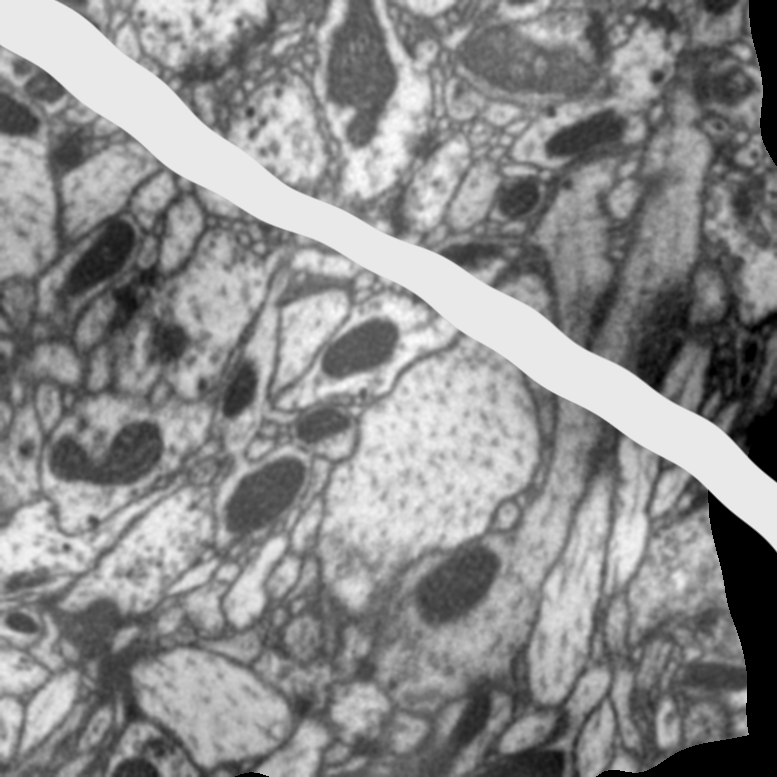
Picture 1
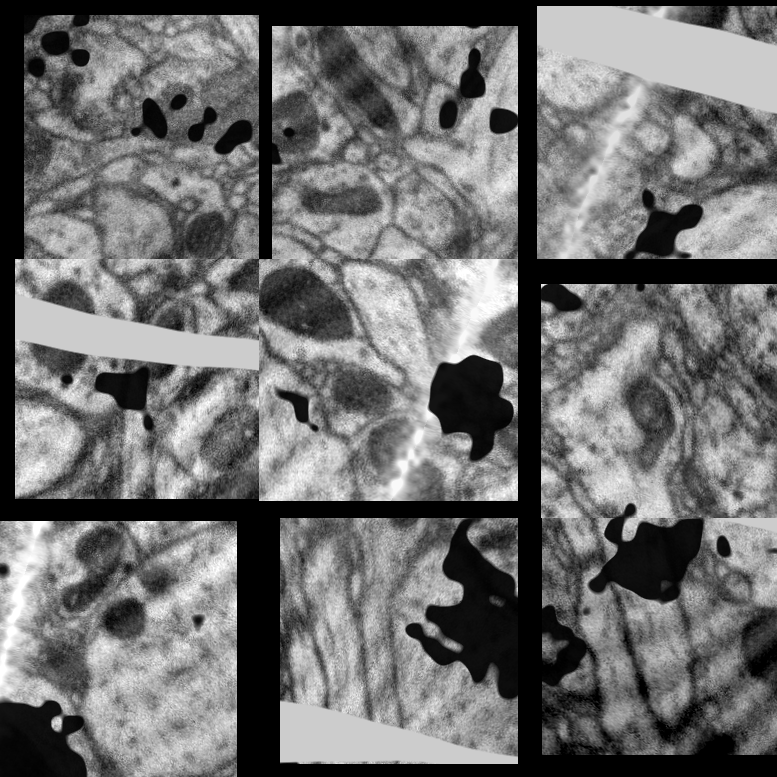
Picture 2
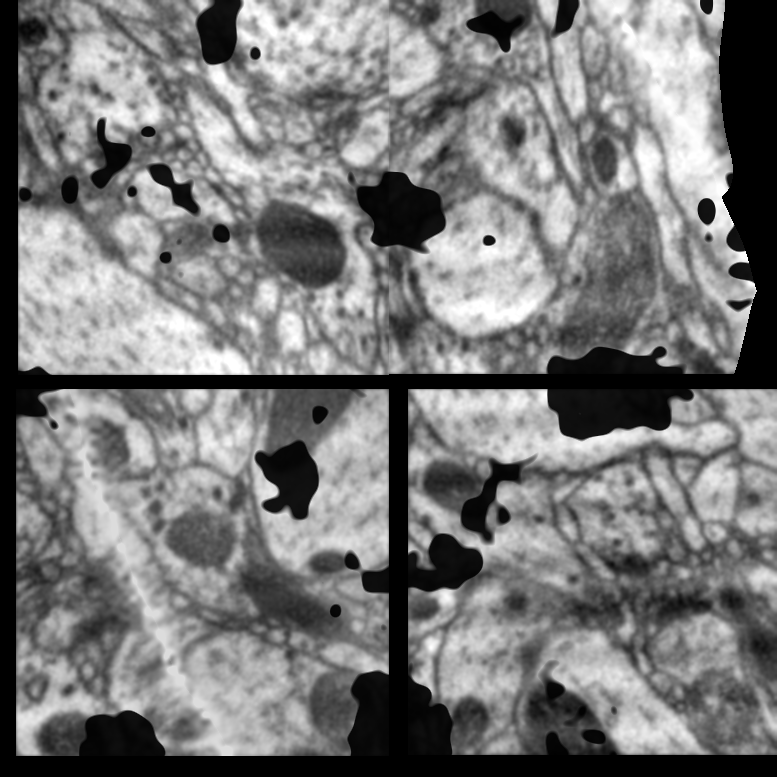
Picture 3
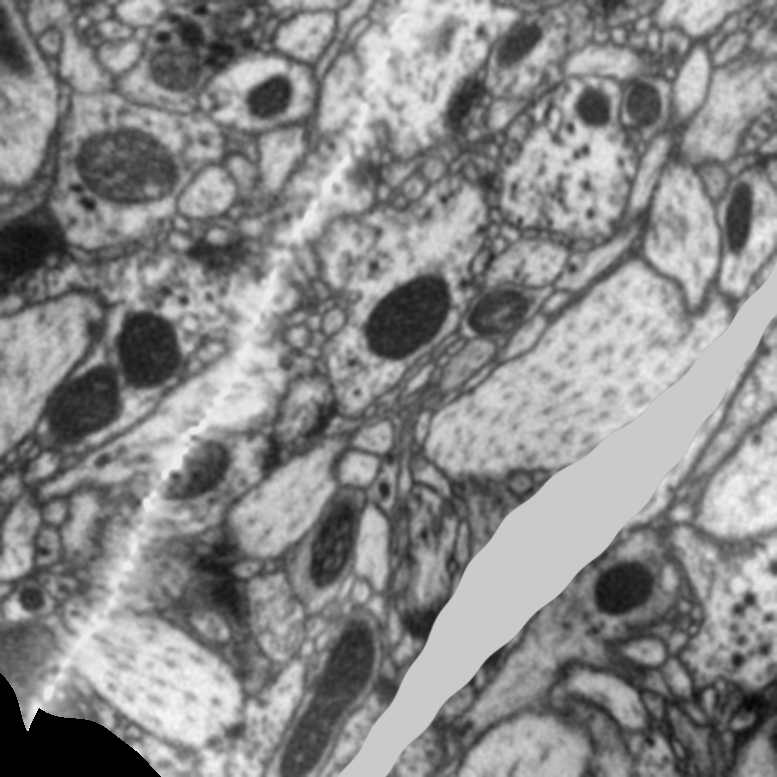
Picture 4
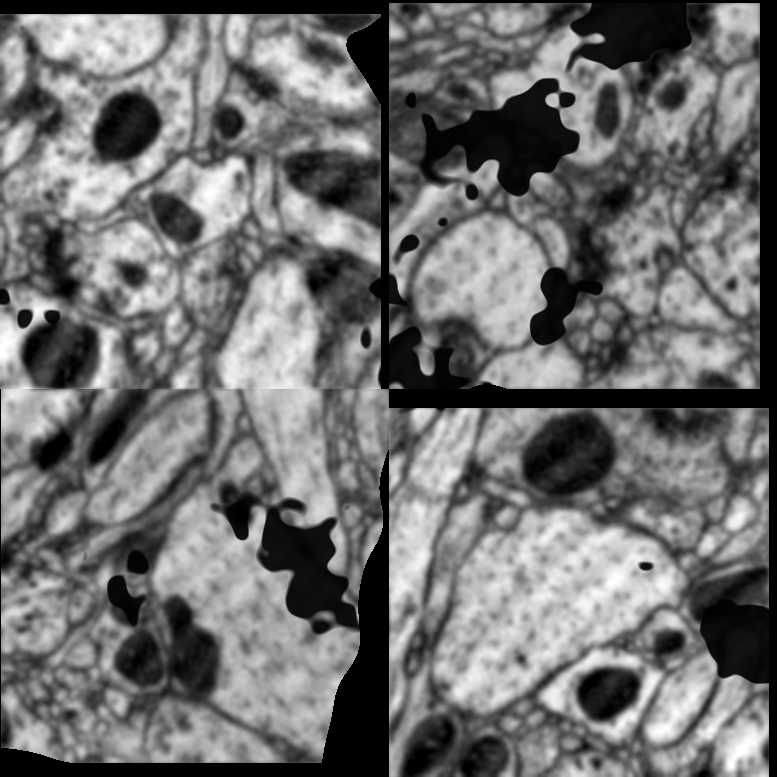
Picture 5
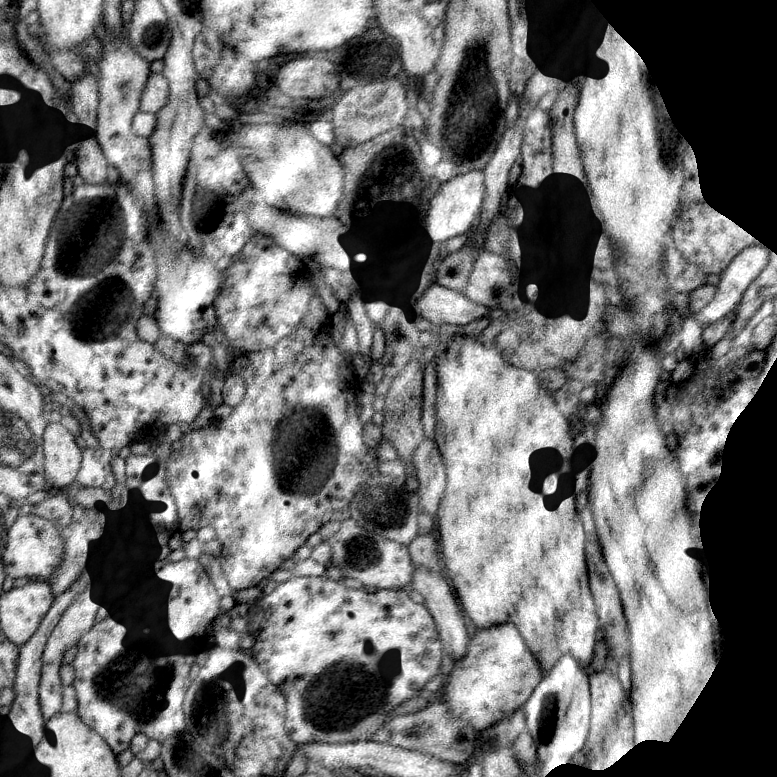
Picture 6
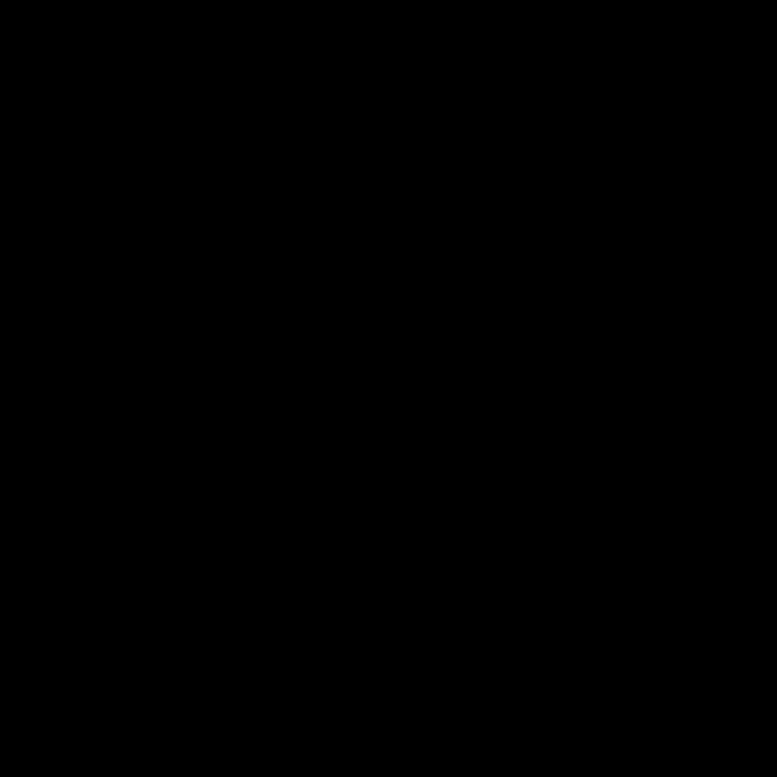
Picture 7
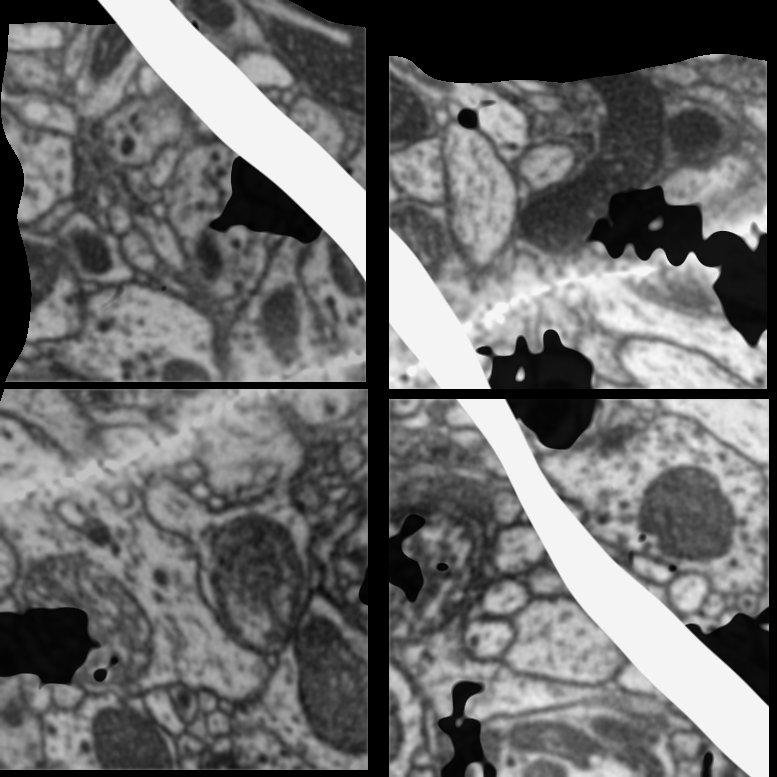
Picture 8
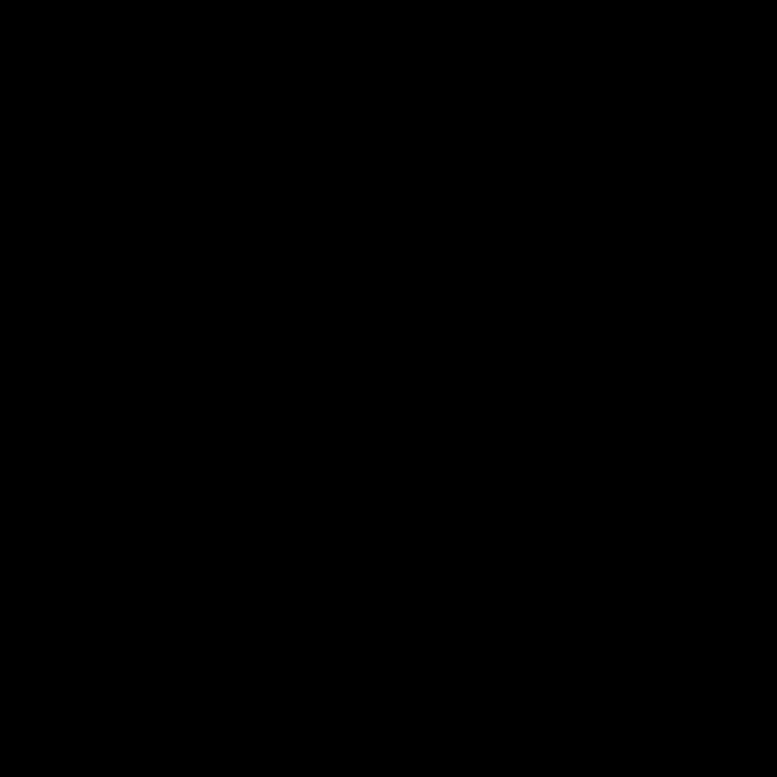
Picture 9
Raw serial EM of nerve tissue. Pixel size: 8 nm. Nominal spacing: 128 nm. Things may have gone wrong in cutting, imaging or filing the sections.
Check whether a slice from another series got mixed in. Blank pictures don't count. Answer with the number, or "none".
8

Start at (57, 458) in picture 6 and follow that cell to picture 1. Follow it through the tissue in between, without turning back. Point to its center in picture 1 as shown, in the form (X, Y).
(153, 197)

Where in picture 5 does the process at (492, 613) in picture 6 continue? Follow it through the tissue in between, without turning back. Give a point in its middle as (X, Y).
(576, 577)

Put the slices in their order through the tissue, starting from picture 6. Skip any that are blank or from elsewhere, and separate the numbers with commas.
6, 4, 3, 5, 2, 1

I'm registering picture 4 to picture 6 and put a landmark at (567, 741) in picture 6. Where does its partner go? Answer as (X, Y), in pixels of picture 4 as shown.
(769, 188)

